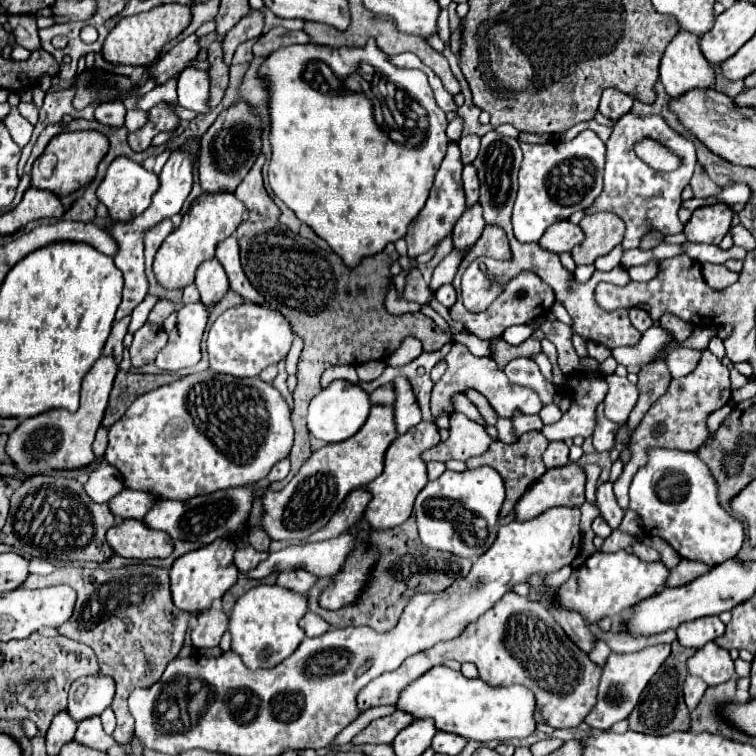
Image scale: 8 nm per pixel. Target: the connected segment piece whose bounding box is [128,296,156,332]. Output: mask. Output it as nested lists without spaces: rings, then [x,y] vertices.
[[[146,296],[136,308],[134,308],[134,312],[132,312],[132,322],[130,322],[130,332],[136,332],[144,322],[146,322],[146,318],[148,318],[148,312],[154,308],[154,304],[156,304],[156,298],[152,298],[152,296]]]

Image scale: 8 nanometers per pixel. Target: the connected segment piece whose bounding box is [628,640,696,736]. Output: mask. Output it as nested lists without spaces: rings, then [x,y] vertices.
[[[676,640],[672,642],[670,656],[664,660],[660,670],[652,676],[652,680],[644,688],[644,694],[642,694],[642,698],[638,702],[638,712],[632,712],[628,716],[630,730],[644,732],[644,734],[654,734],[654,736],[664,736],[664,734],[670,734],[670,732],[676,732],[676,730],[688,730],[688,726],[690,726],[690,712],[688,712],[688,708],[684,704],[682,688],[684,688],[684,678],[688,676],[686,660],[694,652],[696,650],[684,648]]]

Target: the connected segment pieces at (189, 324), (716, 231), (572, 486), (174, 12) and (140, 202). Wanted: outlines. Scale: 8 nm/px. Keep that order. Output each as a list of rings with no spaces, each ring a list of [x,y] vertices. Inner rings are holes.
[[[202,302],[184,304],[178,310],[178,322],[170,332],[170,340],[160,350],[156,366],[166,372],[196,366],[200,360],[200,340],[208,322],[208,312]]]
[[[726,204],[702,206],[692,212],[688,224],[684,224],[686,240],[704,242],[704,244],[720,244],[724,234],[730,230],[732,208]]]
[[[570,462],[568,466],[558,466],[558,468],[546,470],[544,478],[540,478],[540,482],[534,482],[524,492],[524,496],[518,500],[516,510],[514,510],[516,520],[532,520],[552,506],[580,506],[584,502],[584,482],[586,482],[586,474],[574,462]]]
[[[176,4],[158,6],[144,14],[136,14],[132,18],[120,18],[120,22],[106,36],[102,54],[108,62],[148,66],[160,56],[162,48],[190,24],[190,20],[192,20],[190,6],[176,6]]]
[[[116,158],[108,166],[108,172],[106,172],[102,184],[98,186],[96,196],[102,204],[106,204],[112,220],[126,222],[126,220],[134,220],[150,206],[150,200],[156,194],[156,190],[158,190],[158,176],[154,172],[148,172],[142,164],[138,164],[130,158]]]

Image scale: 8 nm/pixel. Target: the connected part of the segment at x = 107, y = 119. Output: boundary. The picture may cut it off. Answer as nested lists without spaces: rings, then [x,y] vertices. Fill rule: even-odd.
[[[106,102],[96,108],[96,120],[106,126],[124,126],[126,108],[122,102]]]

